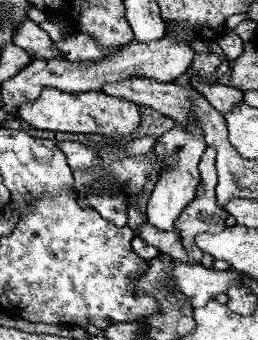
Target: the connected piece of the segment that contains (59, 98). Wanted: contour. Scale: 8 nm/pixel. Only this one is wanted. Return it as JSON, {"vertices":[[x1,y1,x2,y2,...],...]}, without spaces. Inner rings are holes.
{"vertices":[[43,88,39,100,33,104,23,104,19,108,19,118,37,130,71,132,71,134,103,134,107,138,125,138,133,134,139,126,139,108,129,100,107,96,105,92,55,92,55,88]]}

